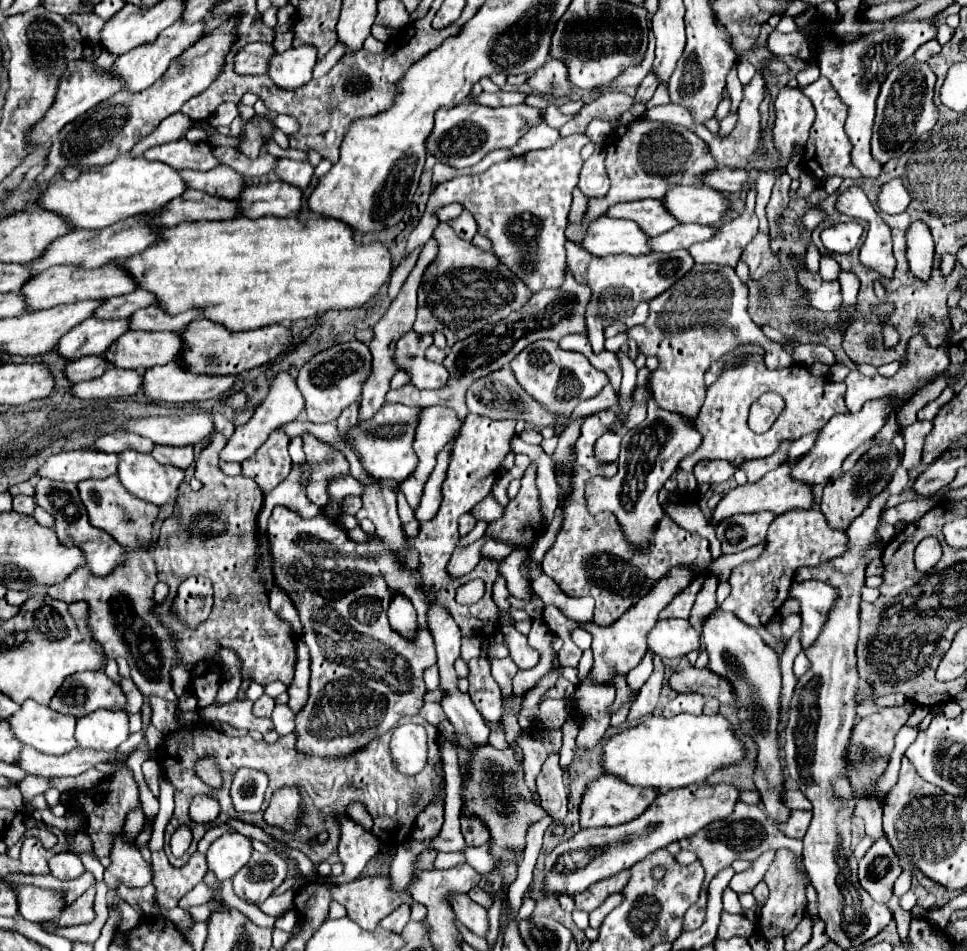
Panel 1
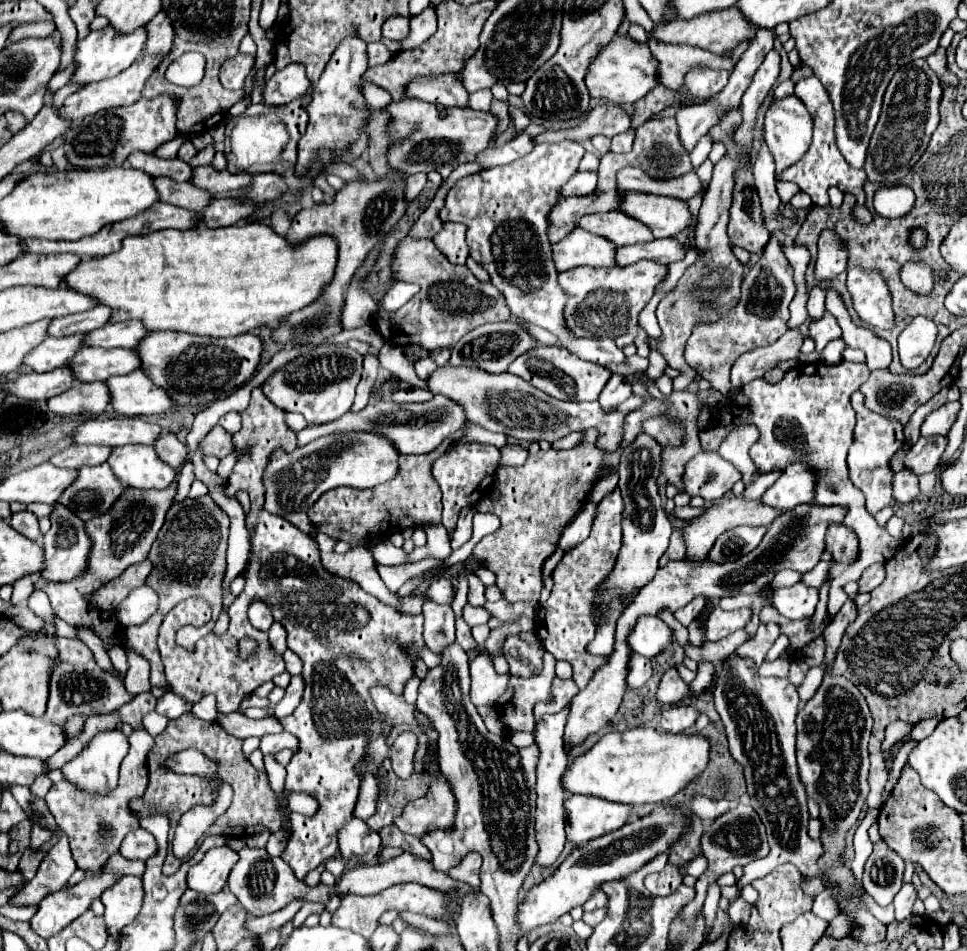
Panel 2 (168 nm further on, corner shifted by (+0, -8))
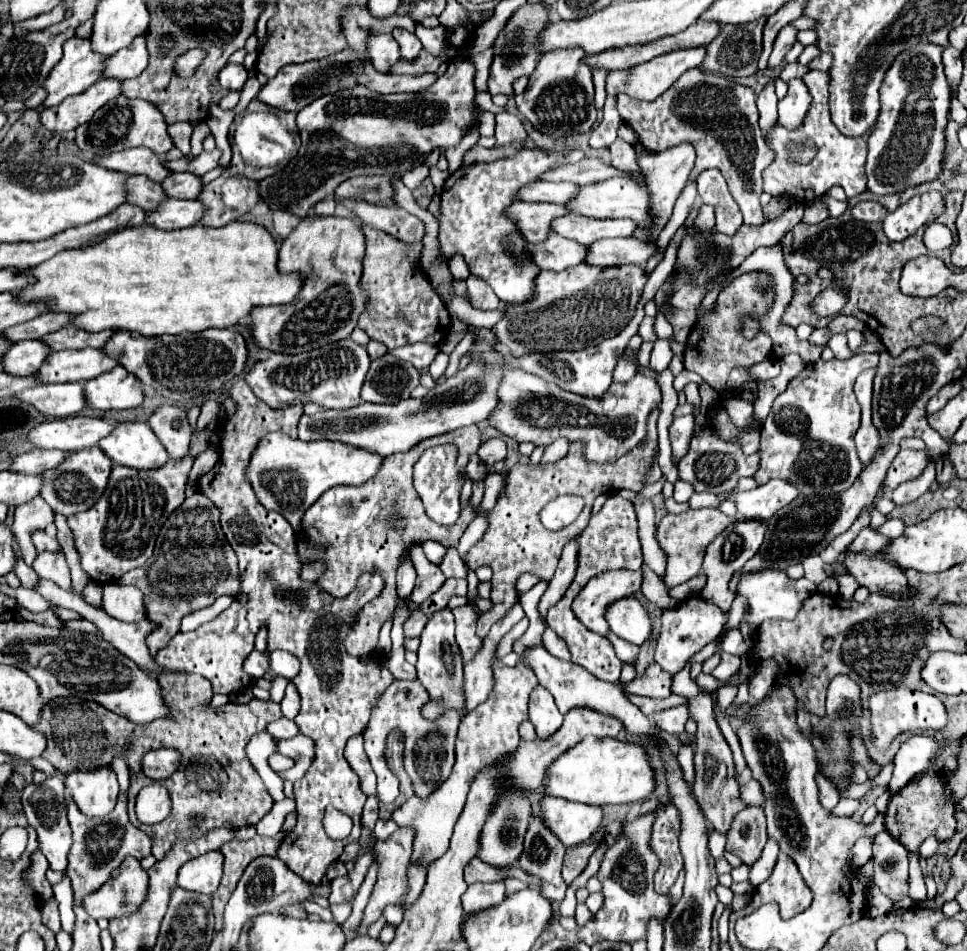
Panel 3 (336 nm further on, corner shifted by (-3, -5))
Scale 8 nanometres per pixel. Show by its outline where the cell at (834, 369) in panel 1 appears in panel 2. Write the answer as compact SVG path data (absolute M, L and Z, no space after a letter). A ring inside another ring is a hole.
M843 338L833 340L833 342L829 342L829 344L825 346L825 350L819 354L819 360L821 360L823 364L839 364L839 362L843 360L843 350L845 350L845 348L847 348L847 346L845 346Z

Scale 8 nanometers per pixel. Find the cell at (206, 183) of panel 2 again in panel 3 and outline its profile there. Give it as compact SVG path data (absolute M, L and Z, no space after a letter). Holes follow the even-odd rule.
M188 171L172 173L160 185L162 185L166 197L176 197L176 199L194 199L202 191L200 179Z

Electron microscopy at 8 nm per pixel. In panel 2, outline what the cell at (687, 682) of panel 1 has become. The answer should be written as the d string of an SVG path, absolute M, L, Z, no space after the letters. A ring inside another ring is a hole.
M669 668L661 682L659 682L659 690L657 690L657 700L661 704L677 704L681 700L687 700L691 698L691 690L689 690L689 684L685 684L677 670L675 668Z

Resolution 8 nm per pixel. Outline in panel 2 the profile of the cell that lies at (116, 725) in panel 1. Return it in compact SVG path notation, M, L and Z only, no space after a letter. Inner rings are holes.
M103 730L103 732L97 732L89 740L89 744L73 760L69 760L61 770L63 770L65 778L71 784L75 784L77 788L103 794L103 792L109 792L111 788L115 788L117 776L119 776L119 764L121 764L123 756L127 754L127 750L129 750L129 742L121 730Z

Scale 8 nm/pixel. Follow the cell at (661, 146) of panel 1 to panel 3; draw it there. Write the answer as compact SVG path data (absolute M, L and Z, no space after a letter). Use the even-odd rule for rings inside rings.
M512 203L504 215L516 225L526 243L538 243L548 237L550 221L566 215L566 209L556 203Z

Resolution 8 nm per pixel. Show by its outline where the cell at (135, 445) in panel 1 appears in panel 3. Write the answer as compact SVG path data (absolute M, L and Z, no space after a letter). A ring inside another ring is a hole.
M34 449L34 451L20 453L18 457L14 457L14 461L10 463L8 471L38 475L38 473L42 473L42 469L52 469L54 465L62 463L66 457L68 457L68 453L62 453L62 451Z

